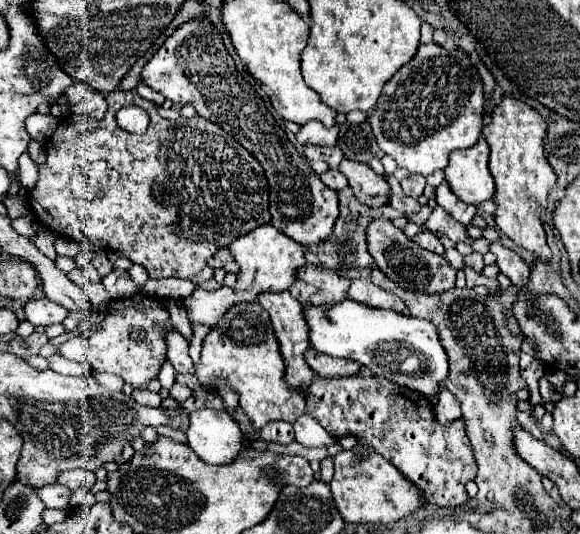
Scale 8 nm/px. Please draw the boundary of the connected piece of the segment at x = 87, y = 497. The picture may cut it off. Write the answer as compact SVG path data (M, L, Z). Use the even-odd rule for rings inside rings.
M77 489L77 491L73 491L73 499L71 501L77 507L89 507L89 505L95 503L95 495L91 491L87 491L87 489Z

